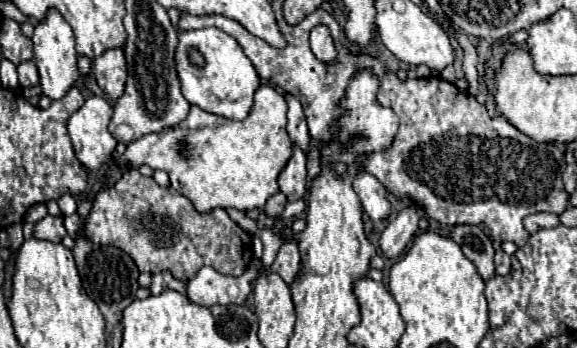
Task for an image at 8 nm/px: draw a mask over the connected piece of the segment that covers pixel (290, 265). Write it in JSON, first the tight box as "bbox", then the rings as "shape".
{"bbox":[259,242,301,286],"shape":[[[287,242],[277,252],[275,262],[269,268],[263,268],[259,274],[279,274],[285,280],[285,284],[291,286],[293,280],[295,280],[295,276],[297,276],[297,272],[299,272],[299,266],[301,266],[299,248],[297,248],[297,244]]]}

